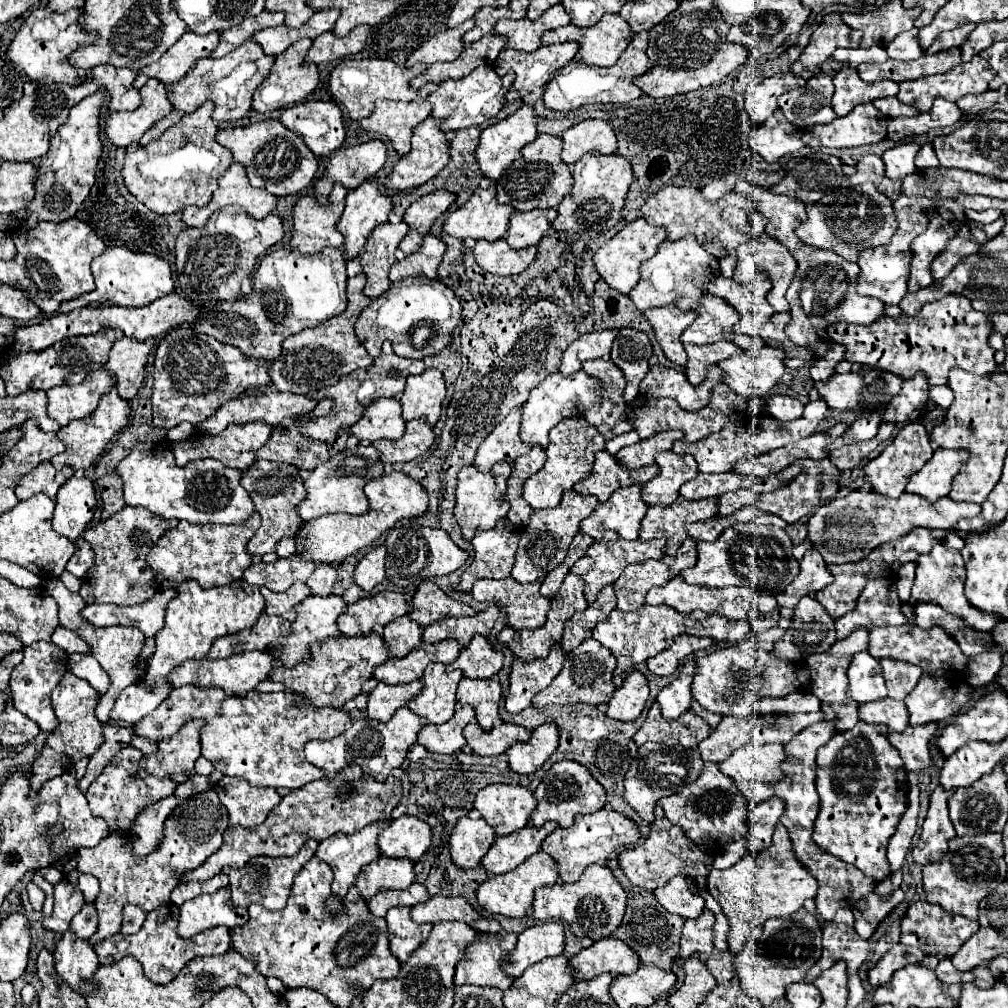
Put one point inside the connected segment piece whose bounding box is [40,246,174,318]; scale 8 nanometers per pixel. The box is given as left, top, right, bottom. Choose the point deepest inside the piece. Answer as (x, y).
(123, 278)

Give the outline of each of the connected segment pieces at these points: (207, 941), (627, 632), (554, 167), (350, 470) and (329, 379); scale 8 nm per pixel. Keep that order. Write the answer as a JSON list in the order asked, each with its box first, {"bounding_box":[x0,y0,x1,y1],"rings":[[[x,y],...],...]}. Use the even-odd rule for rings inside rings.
[{"bounding_box":[94,904,230,984],"rings":[[[166,904],[160,906],[152,912],[148,912],[142,928],[138,934],[132,936],[122,936],[122,932],[110,936],[110,940],[102,940],[102,944],[94,944],[94,950],[98,954],[100,964],[114,964],[124,956],[134,956],[142,968],[148,980],[154,984],[168,984],[172,982],[180,970],[196,956],[212,956],[212,954],[224,954],[230,950],[230,934],[228,928],[210,928],[206,932],[200,932],[194,938],[178,938],[176,936],[176,926],[178,926],[178,906],[176,904]]]},{"bounding_box":[592,606,750,674],"rings":[[[642,606],[634,612],[622,612],[622,610],[612,610],[608,620],[598,624],[594,628],[592,638],[596,638],[602,646],[610,648],[614,654],[618,666],[616,674],[628,672],[632,666],[646,662],[648,658],[656,656],[658,652],[666,650],[672,644],[674,636],[680,634],[690,634],[690,636],[706,636],[712,640],[726,640],[726,642],[738,642],[746,636],[750,630],[748,620],[726,620],[724,616],[714,616],[714,614],[702,614],[698,610],[690,614],[680,614],[670,606]]]},{"bounding_box":[496,134,574,212],"rings":[[[538,134],[534,142],[526,144],[522,148],[522,158],[514,160],[510,168],[502,174],[502,178],[496,182],[496,200],[500,204],[512,206],[516,212],[528,212],[534,208],[548,210],[548,208],[558,208],[564,196],[570,194],[570,188],[574,184],[570,176],[570,166],[566,166],[560,160],[560,148],[562,148],[562,138],[550,136],[550,134]]]},{"bounding_box":[296,446,384,522],"rings":[[[356,446],[354,450],[342,450],[328,458],[324,464],[320,464],[312,474],[304,480],[306,498],[296,506],[298,516],[302,522],[308,522],[312,518],[318,518],[322,514],[332,512],[344,512],[344,514],[366,514],[368,512],[368,498],[364,494],[364,486],[380,478],[384,474],[380,452],[374,446]]]},{"bounding_box":[270,274,374,394],"rings":[[[364,274],[350,278],[348,286],[346,286],[346,296],[348,296],[346,312],[322,322],[316,328],[304,328],[296,336],[288,336],[282,342],[282,354],[270,366],[270,380],[280,392],[310,394],[318,388],[336,384],[342,376],[346,376],[358,368],[370,366],[370,362],[374,358],[368,356],[366,348],[356,340],[356,334],[354,334],[354,324],[358,320],[358,314],[372,302],[372,300],[366,300],[366,296],[362,292],[364,284],[366,284]]]}]

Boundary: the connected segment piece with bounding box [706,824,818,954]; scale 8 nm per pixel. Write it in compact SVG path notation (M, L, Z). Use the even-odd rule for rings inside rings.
M778 824L770 848L758 854L746 854L738 864L728 870L710 870L706 878L706 888L720 902L722 912L730 922L726 942L730 950L738 954L748 944L754 928L764 926L764 922L770 918L790 918L804 906L806 900L812 900L816 896L818 882L794 858L788 832L782 824Z

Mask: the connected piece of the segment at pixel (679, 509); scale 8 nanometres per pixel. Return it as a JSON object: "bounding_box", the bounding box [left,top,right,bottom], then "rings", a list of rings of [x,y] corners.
{"bounding_box":[640,496,718,556],"rings":[[[682,496],[672,506],[648,506],[648,512],[642,520],[640,540],[648,542],[652,538],[664,538],[664,554],[676,556],[676,550],[686,540],[686,524],[698,522],[716,516],[718,512],[718,500],[706,498],[688,502]]]}

